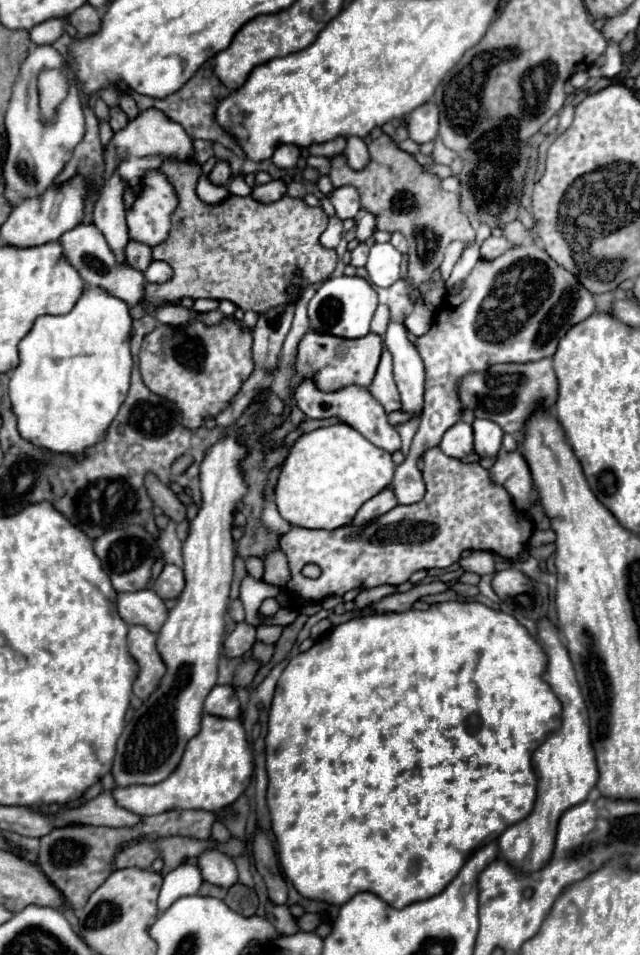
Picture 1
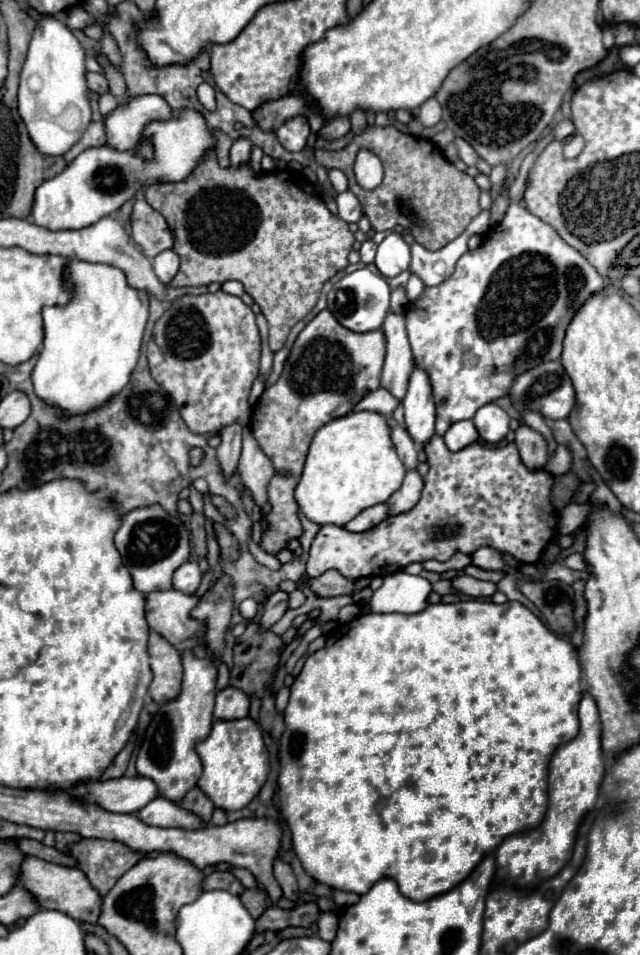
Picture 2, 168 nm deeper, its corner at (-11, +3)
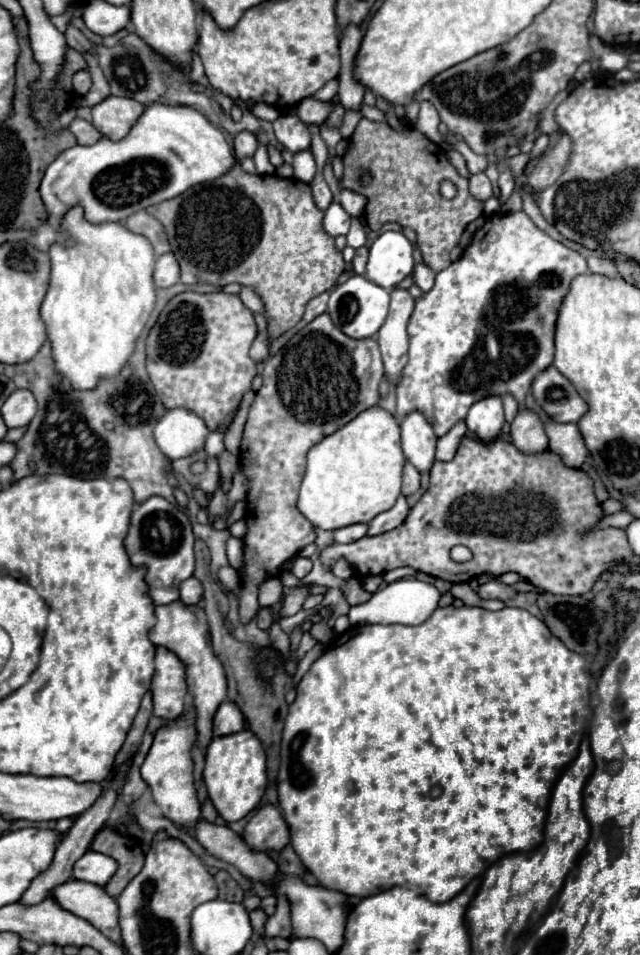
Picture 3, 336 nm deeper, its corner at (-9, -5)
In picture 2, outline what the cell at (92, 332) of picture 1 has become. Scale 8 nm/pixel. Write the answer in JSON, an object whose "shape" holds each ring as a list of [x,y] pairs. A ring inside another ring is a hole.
{"shape":[[[69,261],[67,265],[67,285],[75,289],[75,297],[65,307],[45,307],[43,309],[43,329],[45,339],[39,351],[39,359],[31,371],[31,381],[35,395],[61,409],[65,417],[75,417],[77,413],[91,413],[111,401],[125,389],[131,379],[131,373],[139,361],[141,339],[145,331],[145,323],[149,317],[149,297],[145,291],[131,289],[125,281],[121,269],[111,265]]]}

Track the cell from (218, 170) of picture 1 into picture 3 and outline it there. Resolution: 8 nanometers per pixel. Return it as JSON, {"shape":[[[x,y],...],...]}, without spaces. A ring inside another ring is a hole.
{"shape":[[[241,131],[241,133],[237,133],[237,135],[235,135],[235,143],[233,143],[237,159],[251,157],[251,155],[257,151],[257,145],[259,145],[259,141],[257,141],[257,135],[255,135],[255,133],[251,133],[251,131]]]}

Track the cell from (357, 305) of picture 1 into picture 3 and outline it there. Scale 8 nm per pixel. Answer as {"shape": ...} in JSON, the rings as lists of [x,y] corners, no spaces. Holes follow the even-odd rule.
{"shape":[[[351,275],[345,283],[339,283],[329,297],[327,313],[331,315],[331,321],[337,329],[341,329],[345,335],[353,339],[367,339],[373,337],[379,327],[383,325],[389,309],[389,291],[375,285],[373,281],[365,279],[363,275]]]}

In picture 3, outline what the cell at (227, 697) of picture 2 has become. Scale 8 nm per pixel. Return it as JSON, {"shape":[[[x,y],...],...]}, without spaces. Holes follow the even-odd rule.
{"shape":[[[225,701],[223,705],[219,705],[219,709],[215,713],[215,721],[213,721],[213,735],[215,737],[237,733],[243,727],[245,727],[245,721],[243,721],[243,715],[239,713],[235,703]]]}

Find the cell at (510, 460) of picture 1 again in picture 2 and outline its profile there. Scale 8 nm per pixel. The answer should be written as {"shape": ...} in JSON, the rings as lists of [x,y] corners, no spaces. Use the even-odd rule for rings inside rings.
{"shape":[[[521,425],[515,431],[515,445],[519,449],[521,461],[529,471],[539,471],[547,463],[547,441],[539,431],[533,431],[527,425]]]}

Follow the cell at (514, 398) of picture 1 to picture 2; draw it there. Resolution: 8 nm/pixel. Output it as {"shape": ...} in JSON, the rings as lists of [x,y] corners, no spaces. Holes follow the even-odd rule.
{"shape":[[[545,361],[533,369],[517,375],[513,379],[513,385],[509,387],[507,397],[511,399],[511,403],[515,405],[519,415],[531,409],[531,411],[541,413],[547,419],[565,419],[575,405],[575,391],[573,391],[571,379],[565,373],[561,361]]]}

